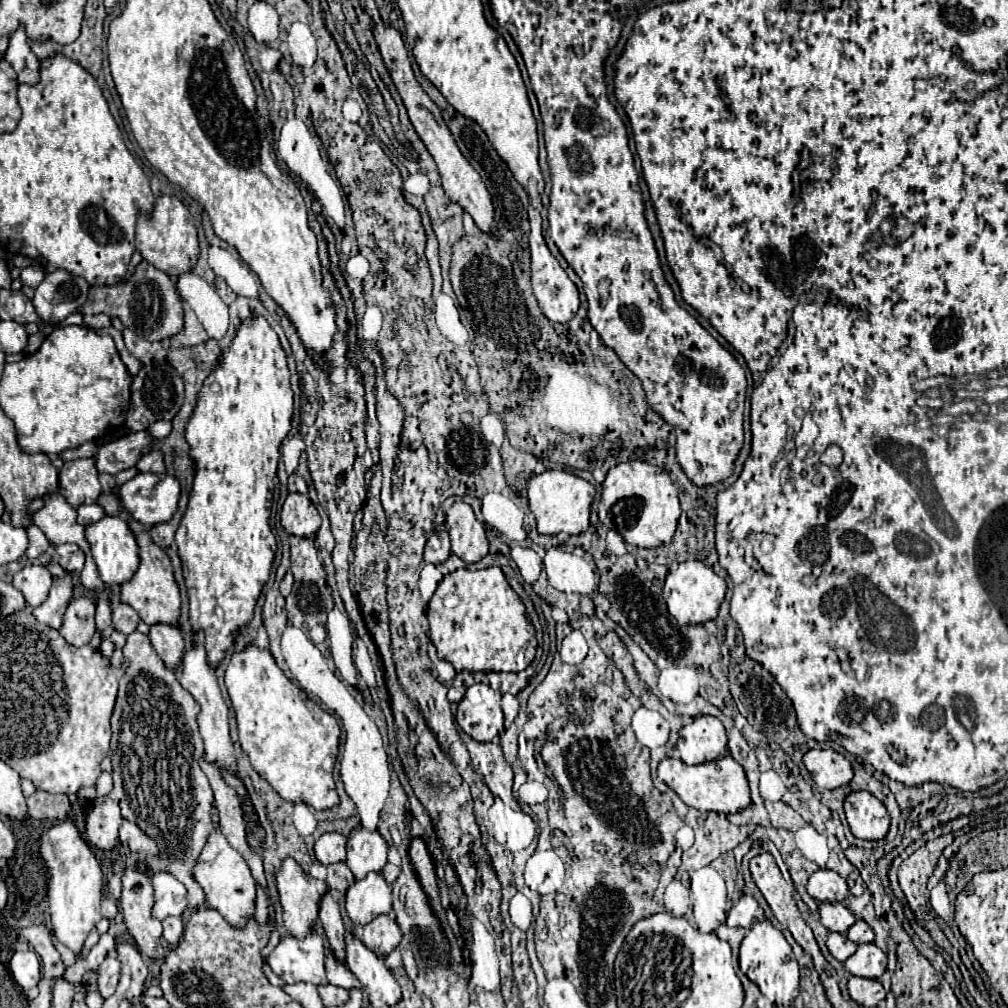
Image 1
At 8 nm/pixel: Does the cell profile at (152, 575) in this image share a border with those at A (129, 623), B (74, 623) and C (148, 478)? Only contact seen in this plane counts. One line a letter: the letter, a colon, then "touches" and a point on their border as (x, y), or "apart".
A: touches (133, 608)
B: apart
C: touches (137, 519)

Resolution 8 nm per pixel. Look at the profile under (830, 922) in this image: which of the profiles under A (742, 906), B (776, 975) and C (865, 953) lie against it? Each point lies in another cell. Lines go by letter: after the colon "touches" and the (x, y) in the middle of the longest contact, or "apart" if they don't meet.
A: apart
B: apart
C: apart

